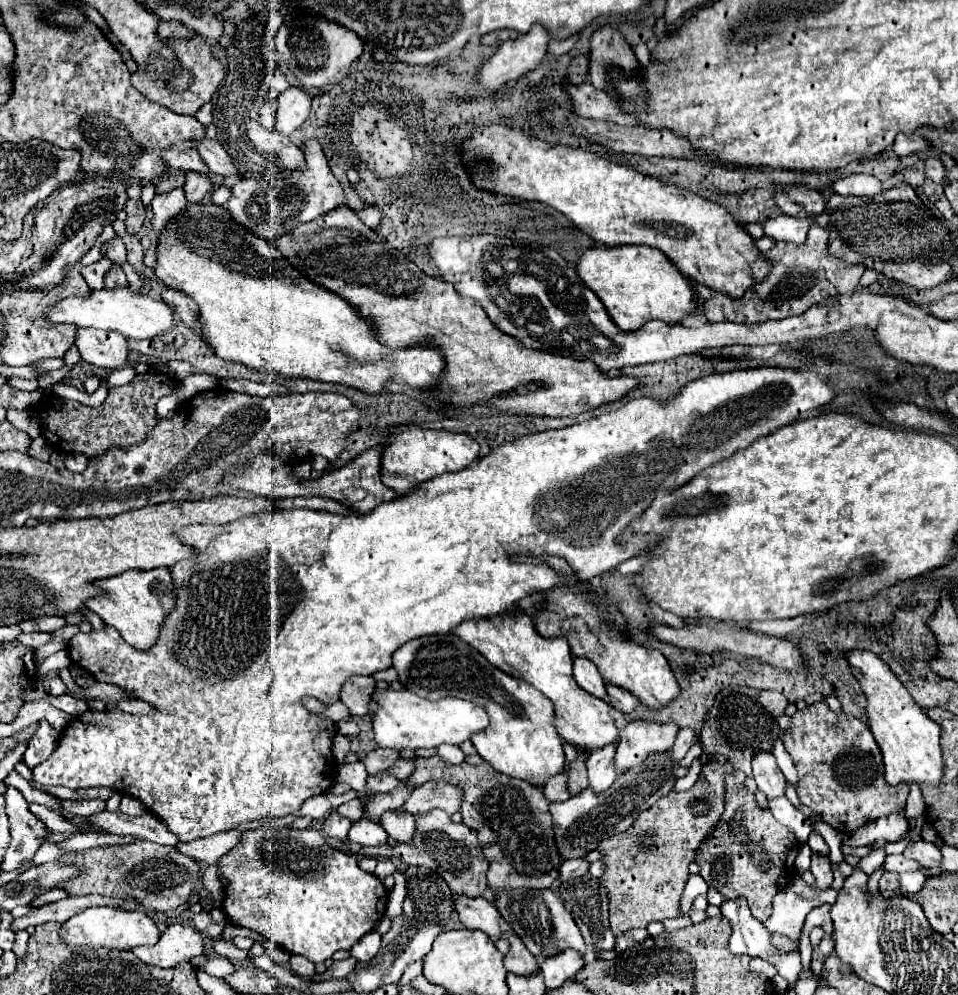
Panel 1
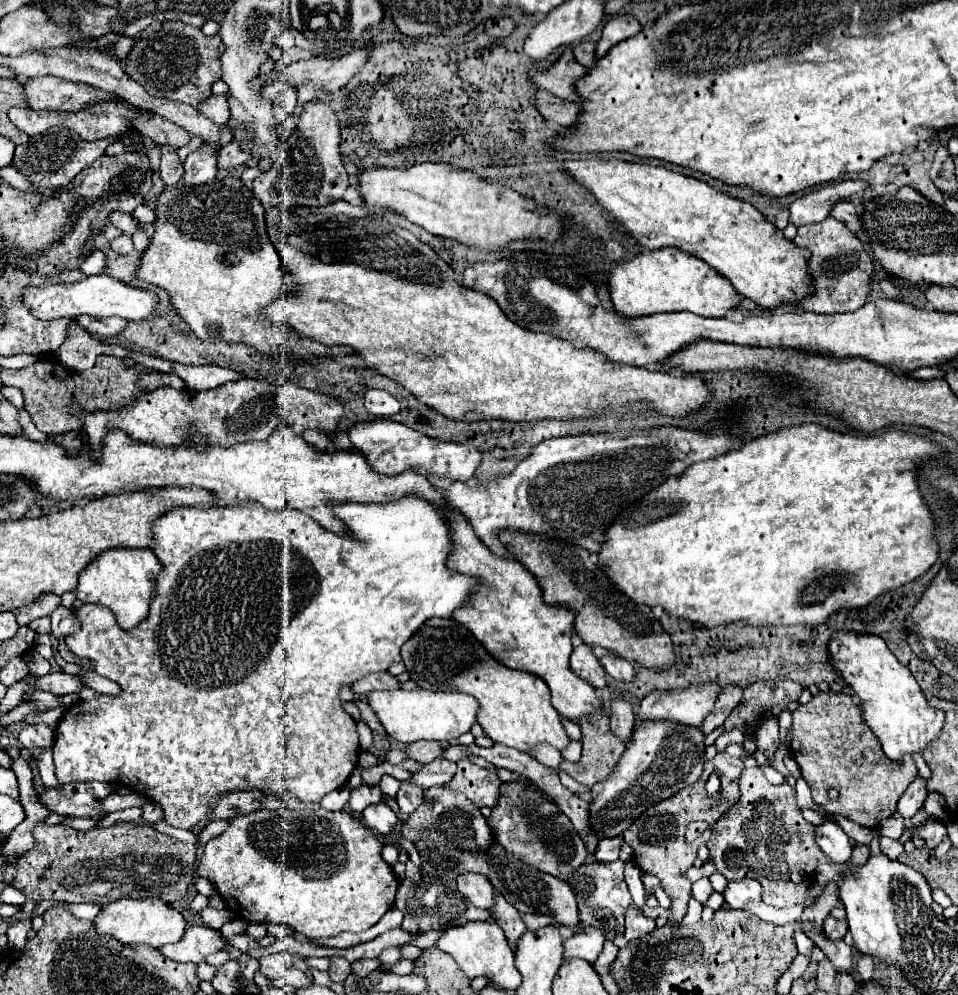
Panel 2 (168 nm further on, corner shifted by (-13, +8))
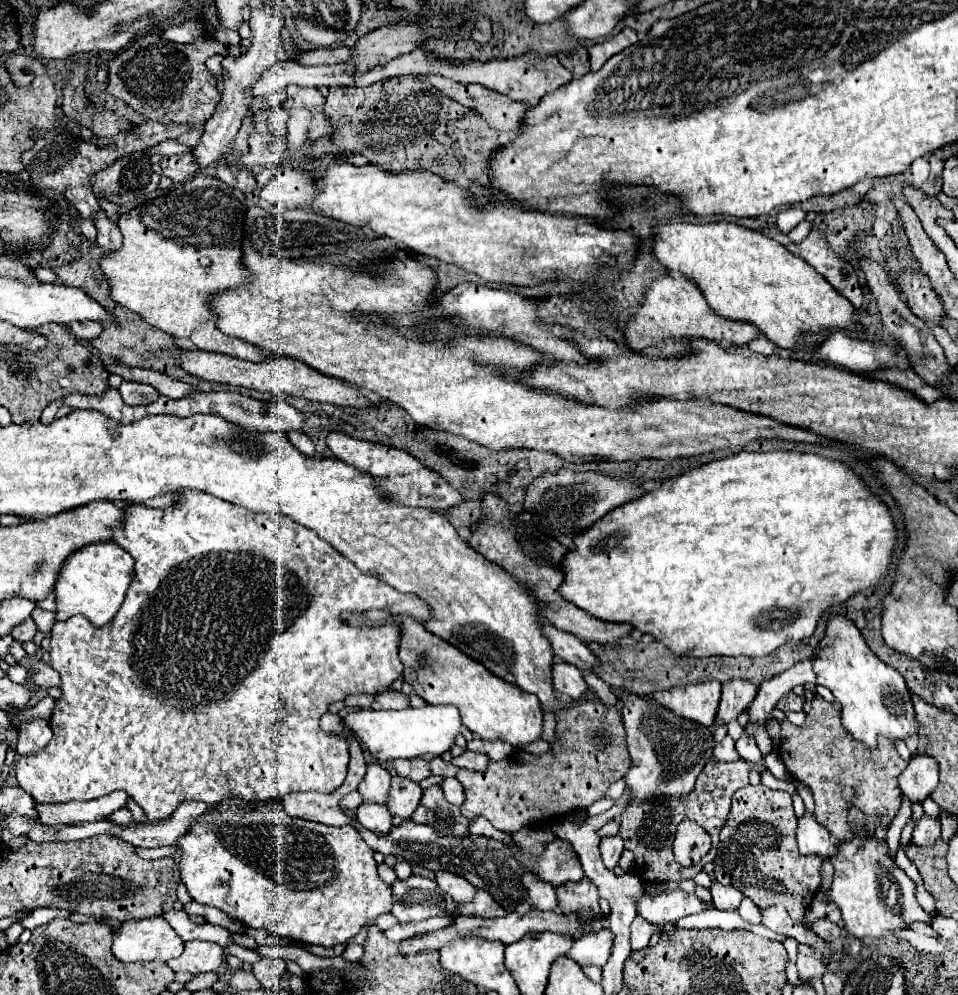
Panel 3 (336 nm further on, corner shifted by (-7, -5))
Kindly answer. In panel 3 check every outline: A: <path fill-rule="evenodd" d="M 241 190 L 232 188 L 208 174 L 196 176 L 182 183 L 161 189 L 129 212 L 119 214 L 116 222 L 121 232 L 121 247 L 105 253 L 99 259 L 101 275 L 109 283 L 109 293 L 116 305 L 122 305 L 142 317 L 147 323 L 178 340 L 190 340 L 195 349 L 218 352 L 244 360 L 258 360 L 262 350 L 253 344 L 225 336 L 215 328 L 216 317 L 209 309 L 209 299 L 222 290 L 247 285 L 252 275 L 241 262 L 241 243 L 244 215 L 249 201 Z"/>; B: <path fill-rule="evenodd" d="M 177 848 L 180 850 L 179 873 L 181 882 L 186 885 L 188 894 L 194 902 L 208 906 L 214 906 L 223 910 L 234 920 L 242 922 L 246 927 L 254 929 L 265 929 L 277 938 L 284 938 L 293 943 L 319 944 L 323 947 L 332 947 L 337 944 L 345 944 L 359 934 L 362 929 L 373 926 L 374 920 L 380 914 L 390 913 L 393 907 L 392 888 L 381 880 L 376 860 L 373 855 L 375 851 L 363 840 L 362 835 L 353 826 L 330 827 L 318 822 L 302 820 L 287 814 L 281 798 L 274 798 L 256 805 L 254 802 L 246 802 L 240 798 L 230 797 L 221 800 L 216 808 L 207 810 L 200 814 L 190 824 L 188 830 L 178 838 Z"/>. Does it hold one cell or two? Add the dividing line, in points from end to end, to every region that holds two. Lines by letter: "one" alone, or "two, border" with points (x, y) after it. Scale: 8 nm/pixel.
A: one
B: one

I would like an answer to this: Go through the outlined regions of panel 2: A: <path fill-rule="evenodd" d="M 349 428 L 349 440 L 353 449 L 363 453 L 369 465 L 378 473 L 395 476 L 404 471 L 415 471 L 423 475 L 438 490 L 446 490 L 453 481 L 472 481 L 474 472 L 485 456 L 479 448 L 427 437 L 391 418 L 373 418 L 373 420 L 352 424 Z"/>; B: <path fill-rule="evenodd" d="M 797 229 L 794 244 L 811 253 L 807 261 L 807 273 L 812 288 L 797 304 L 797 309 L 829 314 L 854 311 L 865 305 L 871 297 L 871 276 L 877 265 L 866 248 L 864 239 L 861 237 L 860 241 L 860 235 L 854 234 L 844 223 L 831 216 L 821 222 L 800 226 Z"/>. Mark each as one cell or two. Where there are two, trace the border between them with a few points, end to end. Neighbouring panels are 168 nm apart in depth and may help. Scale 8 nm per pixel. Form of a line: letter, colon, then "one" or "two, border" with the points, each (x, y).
A: one
B: one

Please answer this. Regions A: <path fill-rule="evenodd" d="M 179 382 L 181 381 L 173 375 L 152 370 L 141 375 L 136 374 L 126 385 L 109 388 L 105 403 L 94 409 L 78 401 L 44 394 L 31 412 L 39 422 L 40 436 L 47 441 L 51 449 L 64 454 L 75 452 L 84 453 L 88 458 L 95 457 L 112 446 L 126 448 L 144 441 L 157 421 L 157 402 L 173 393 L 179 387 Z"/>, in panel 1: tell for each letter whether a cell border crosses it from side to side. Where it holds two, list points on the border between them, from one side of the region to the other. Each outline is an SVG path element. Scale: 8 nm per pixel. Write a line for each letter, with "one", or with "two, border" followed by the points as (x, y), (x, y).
A: one

